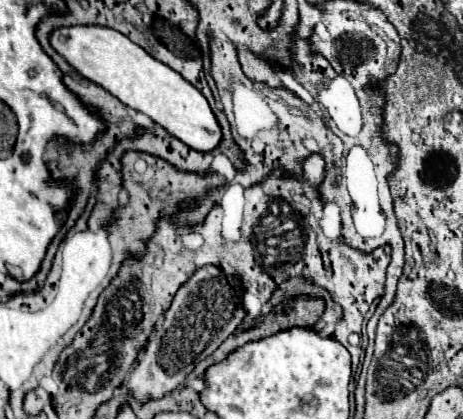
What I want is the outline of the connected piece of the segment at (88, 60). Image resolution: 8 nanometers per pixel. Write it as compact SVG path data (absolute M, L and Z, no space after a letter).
M61 27L51 35L51 45L61 53L85 79L101 85L115 95L123 105L145 113L157 125L167 129L195 151L207 153L221 143L221 125L211 111L205 95L183 79L165 63L153 59L145 49L129 37L109 27Z

